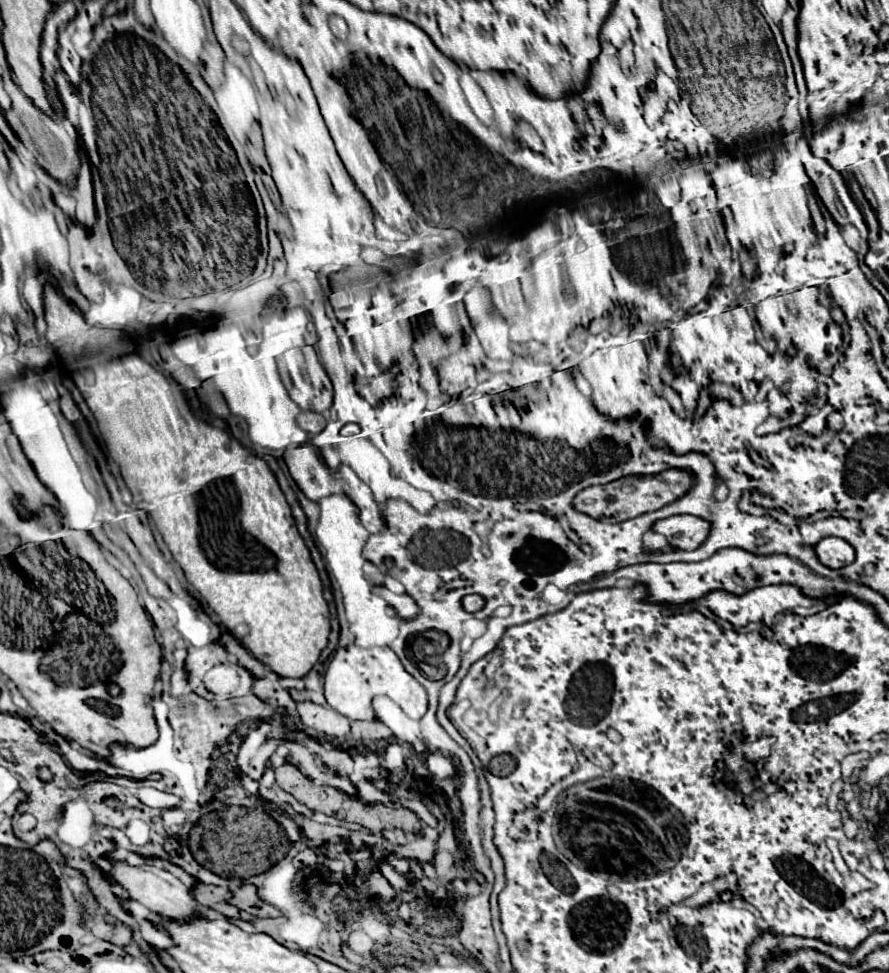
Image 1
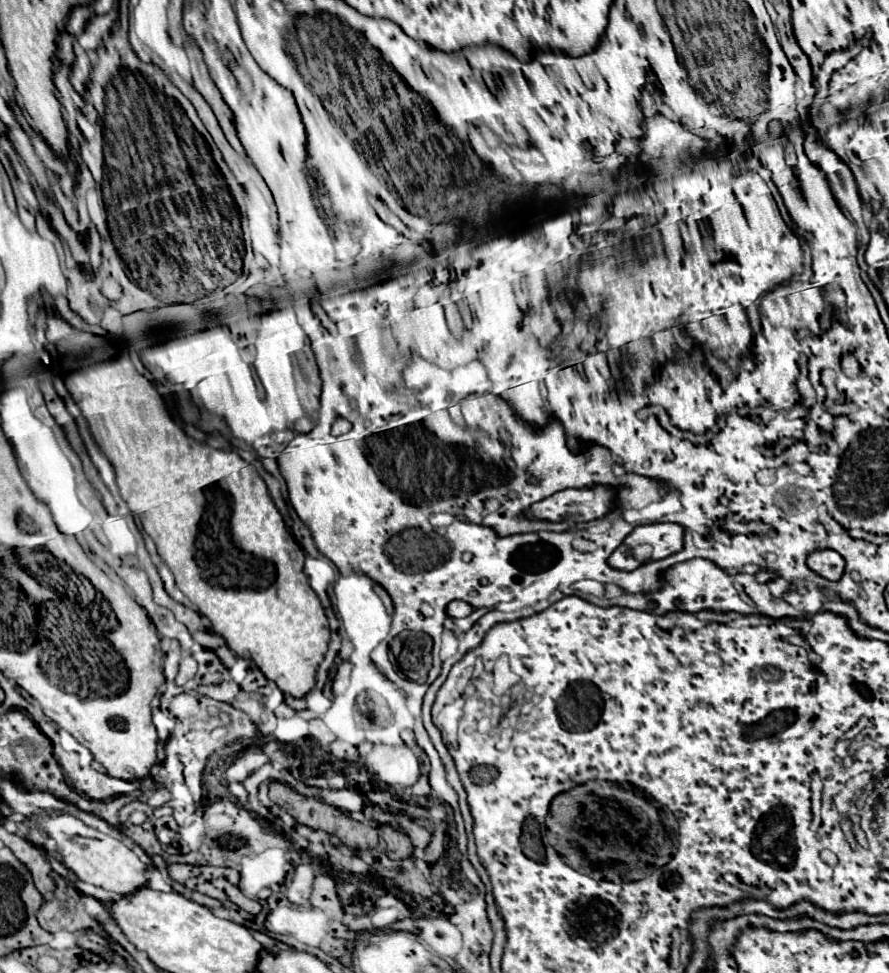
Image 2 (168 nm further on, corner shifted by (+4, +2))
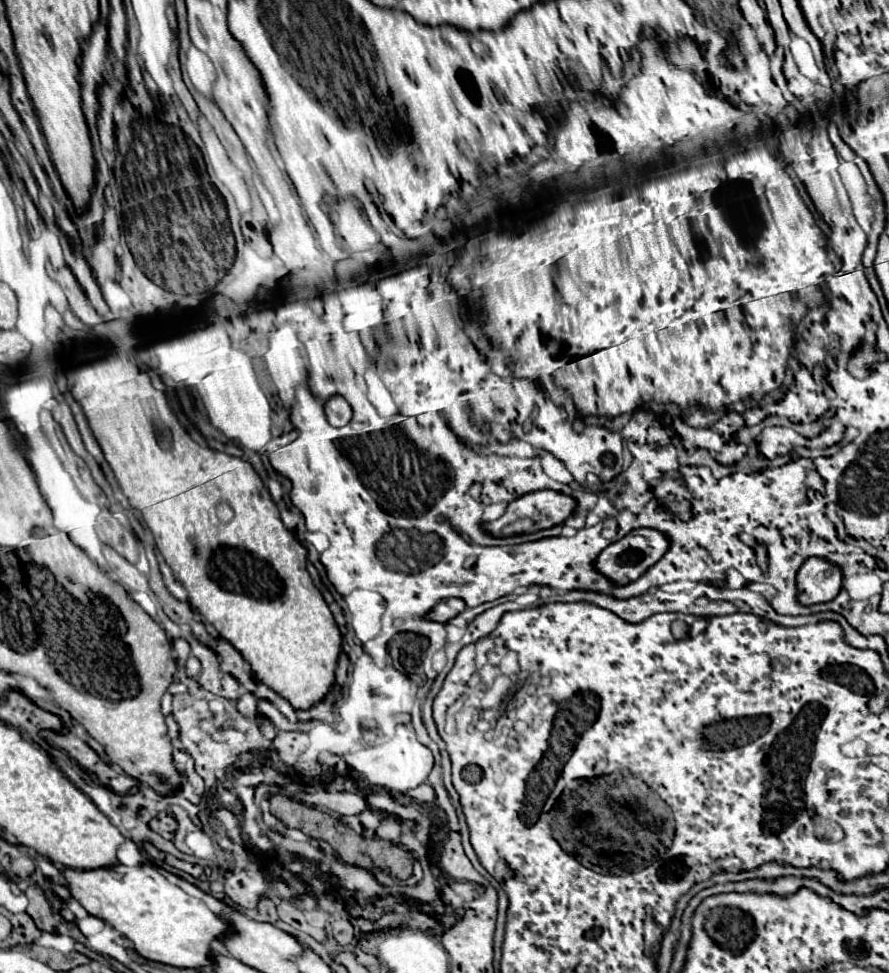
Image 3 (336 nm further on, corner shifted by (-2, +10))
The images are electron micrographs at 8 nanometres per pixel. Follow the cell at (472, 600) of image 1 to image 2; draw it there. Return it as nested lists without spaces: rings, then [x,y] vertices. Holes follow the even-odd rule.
[[[451,601],[449,605],[447,605],[447,615],[449,617],[453,617],[453,619],[459,619],[459,617],[467,617],[473,609],[465,603],[465,601]]]

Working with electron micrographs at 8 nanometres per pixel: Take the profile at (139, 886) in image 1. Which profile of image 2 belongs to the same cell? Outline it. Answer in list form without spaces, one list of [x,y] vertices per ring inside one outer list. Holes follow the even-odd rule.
[[[63,813],[63,815],[27,815],[25,823],[29,829],[35,829],[37,833],[45,835],[47,839],[55,841],[57,853],[61,853],[61,863],[77,875],[77,879],[103,887],[107,891],[115,891],[121,895],[129,895],[141,887],[145,887],[145,865],[139,861],[139,857],[125,847],[121,841],[87,827],[81,819]]]

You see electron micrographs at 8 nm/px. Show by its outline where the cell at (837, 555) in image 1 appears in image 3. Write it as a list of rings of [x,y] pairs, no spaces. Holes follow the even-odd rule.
[[[809,557],[797,573],[799,601],[803,605],[831,601],[843,587],[843,575],[835,563],[819,557]]]

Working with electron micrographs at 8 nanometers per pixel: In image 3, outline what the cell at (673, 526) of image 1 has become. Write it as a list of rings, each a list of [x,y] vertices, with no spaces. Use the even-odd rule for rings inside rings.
[[[641,527],[641,529],[633,529],[623,539],[605,547],[601,551],[601,555],[597,557],[595,565],[597,565],[597,571],[601,571],[611,581],[615,581],[617,585],[625,585],[625,583],[641,577],[651,565],[655,565],[667,553],[667,549],[669,549],[667,535],[663,535],[661,531],[655,531],[655,529],[649,529],[649,527]]]

